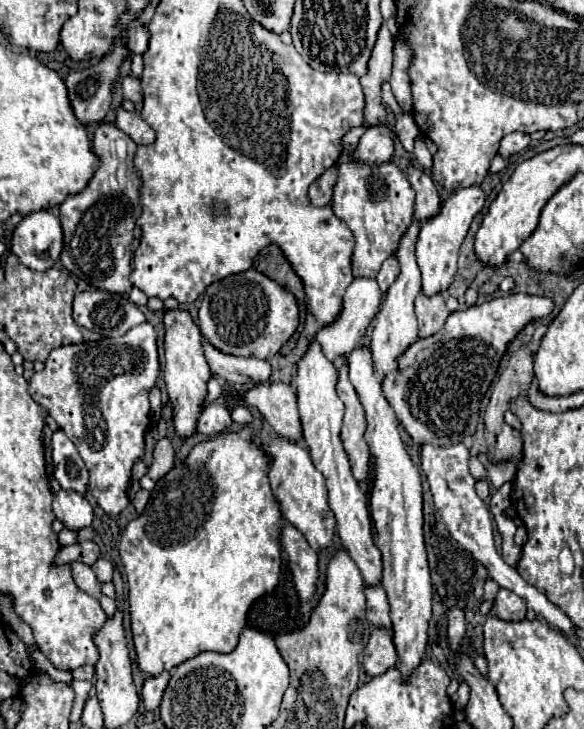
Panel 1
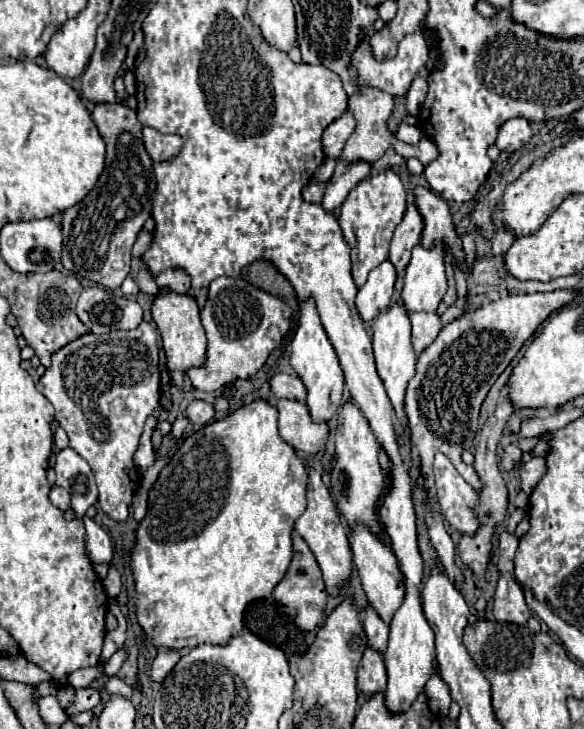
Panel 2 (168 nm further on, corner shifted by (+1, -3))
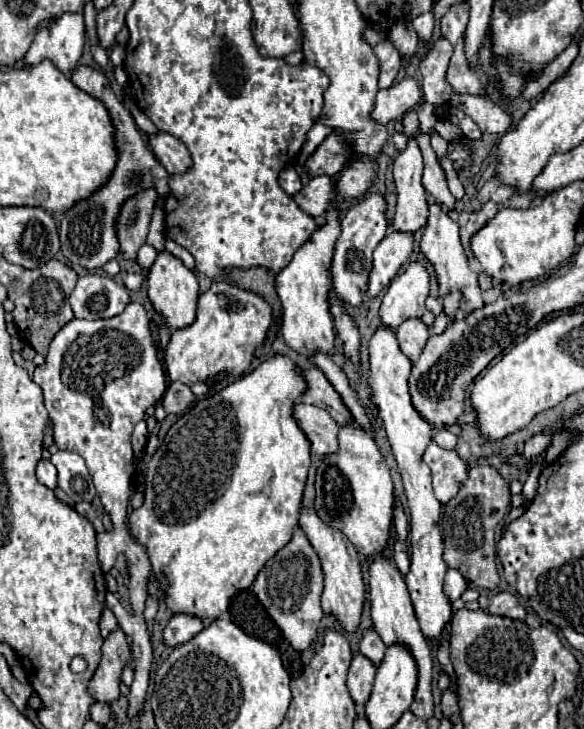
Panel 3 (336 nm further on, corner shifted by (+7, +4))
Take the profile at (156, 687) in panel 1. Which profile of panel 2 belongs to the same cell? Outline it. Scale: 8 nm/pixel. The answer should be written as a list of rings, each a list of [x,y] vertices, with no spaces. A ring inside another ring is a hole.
[[[159,649],[153,667],[151,667],[151,679],[153,681],[163,681],[165,675],[175,667],[179,657],[183,655],[183,649]]]

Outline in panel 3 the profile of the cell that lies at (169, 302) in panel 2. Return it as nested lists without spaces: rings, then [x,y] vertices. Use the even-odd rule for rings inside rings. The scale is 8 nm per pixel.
[[[161,252],[155,258],[155,264],[149,268],[147,274],[147,294],[153,304],[153,308],[161,314],[163,324],[169,332],[187,328],[195,322],[195,308],[197,308],[197,296],[199,296],[199,284],[191,270],[183,266],[183,262],[169,252]]]

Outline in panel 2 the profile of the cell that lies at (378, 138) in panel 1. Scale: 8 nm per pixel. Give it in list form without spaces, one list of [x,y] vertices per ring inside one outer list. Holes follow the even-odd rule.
[[[339,161],[333,177],[325,183],[327,189],[323,191],[321,207],[333,213],[347,199],[347,193],[369,175],[369,171],[371,171],[371,165],[365,161],[357,161],[357,163]]]

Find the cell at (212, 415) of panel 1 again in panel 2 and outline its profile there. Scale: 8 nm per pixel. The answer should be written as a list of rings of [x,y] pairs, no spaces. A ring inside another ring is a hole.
[[[191,401],[187,405],[187,419],[195,425],[195,427],[203,427],[209,421],[213,421],[213,413],[215,409],[207,403],[207,401]]]

